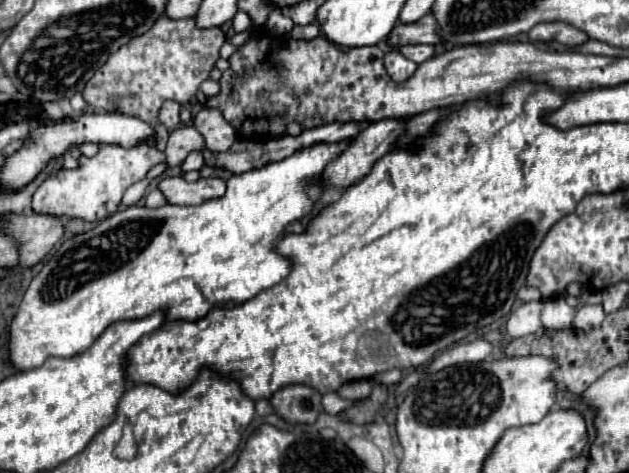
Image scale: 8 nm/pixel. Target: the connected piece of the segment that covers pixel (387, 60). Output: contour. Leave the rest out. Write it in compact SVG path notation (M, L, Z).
M392 50L392 52L388 52L388 54L384 56L384 68L386 68L388 76L390 76L394 82L406 82L408 78L414 76L418 64L412 62L412 60L408 60L408 58L404 58L400 52Z

